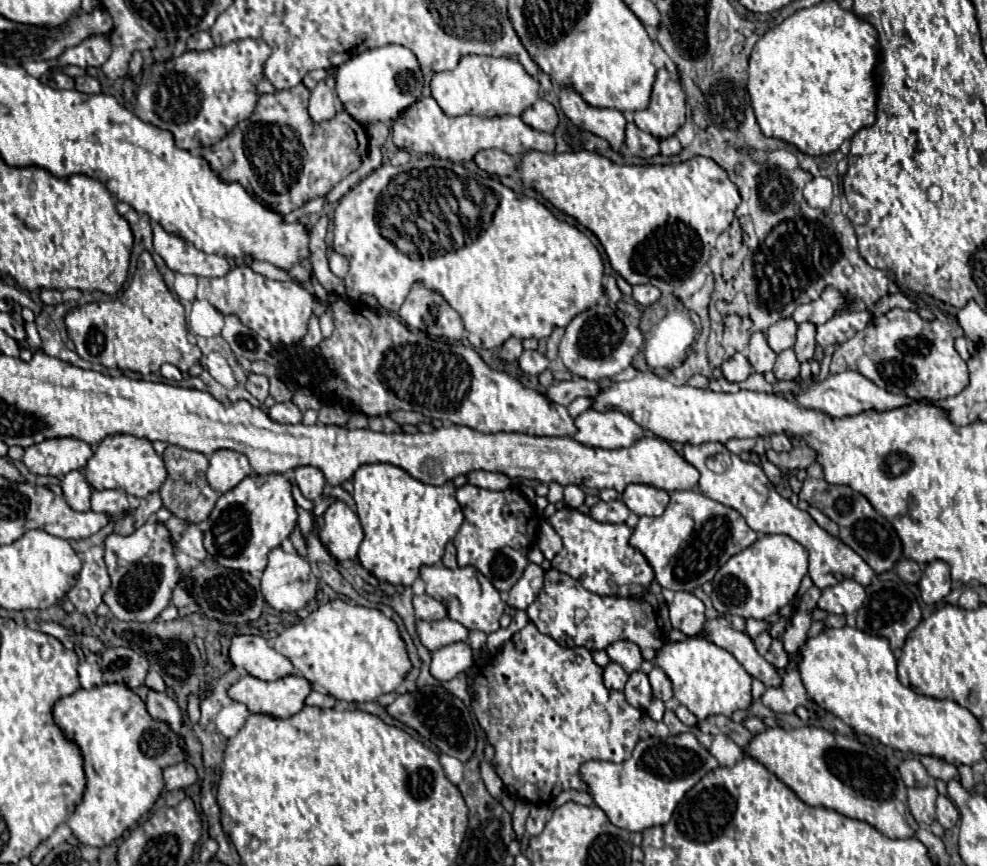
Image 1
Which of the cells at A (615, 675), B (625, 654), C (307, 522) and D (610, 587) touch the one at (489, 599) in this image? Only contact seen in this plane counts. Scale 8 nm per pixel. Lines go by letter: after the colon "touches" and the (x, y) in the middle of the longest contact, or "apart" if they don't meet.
A: apart
B: apart
C: apart
D: apart

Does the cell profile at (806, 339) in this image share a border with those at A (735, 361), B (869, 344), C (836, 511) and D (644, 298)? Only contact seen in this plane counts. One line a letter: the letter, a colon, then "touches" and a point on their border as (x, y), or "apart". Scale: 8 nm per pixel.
A: apart
B: apart
C: apart
D: apart

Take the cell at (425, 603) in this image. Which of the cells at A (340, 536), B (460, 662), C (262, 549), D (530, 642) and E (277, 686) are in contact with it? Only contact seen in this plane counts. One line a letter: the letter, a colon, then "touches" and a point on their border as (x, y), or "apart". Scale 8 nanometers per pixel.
A: apart
B: apart
C: apart
D: apart
E: apart

